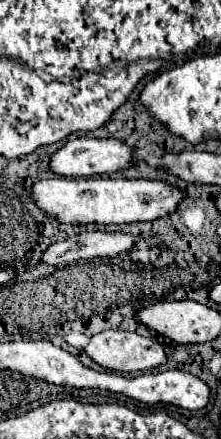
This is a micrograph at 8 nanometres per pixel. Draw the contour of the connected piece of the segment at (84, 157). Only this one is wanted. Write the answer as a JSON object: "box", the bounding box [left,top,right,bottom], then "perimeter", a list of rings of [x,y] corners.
{"box":[49,137,131,177],"perimeter":[[[77,137],[67,141],[49,159],[49,169],[63,177],[93,177],[125,169],[131,149],[117,139]]]}

